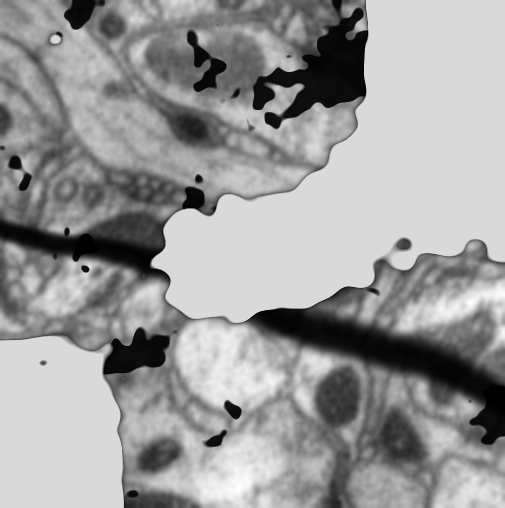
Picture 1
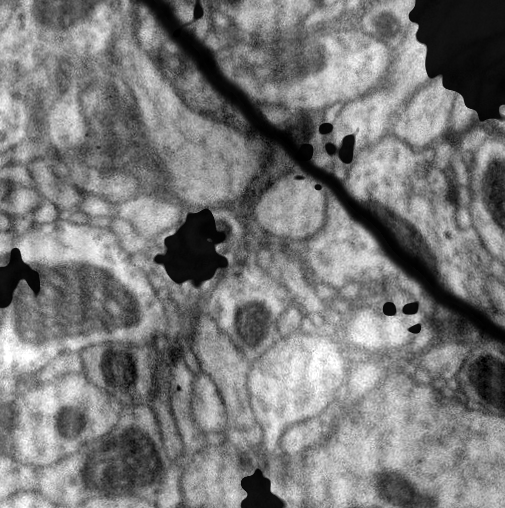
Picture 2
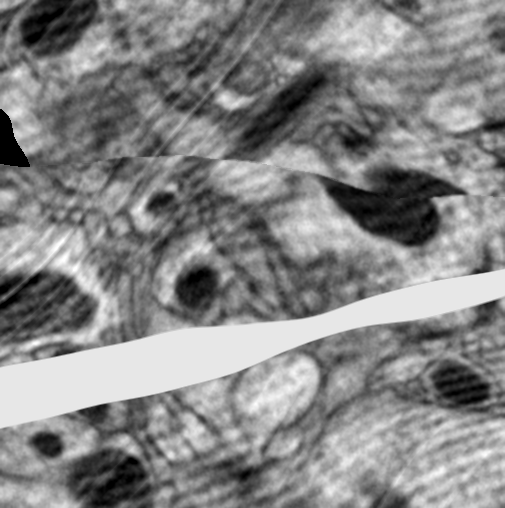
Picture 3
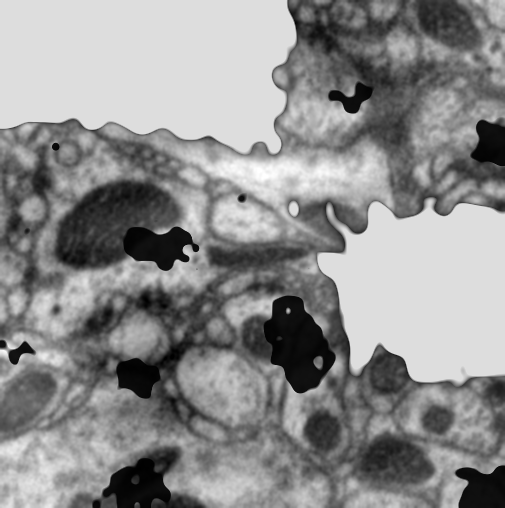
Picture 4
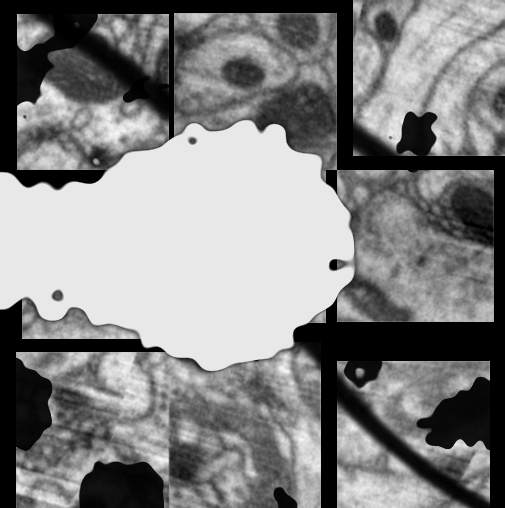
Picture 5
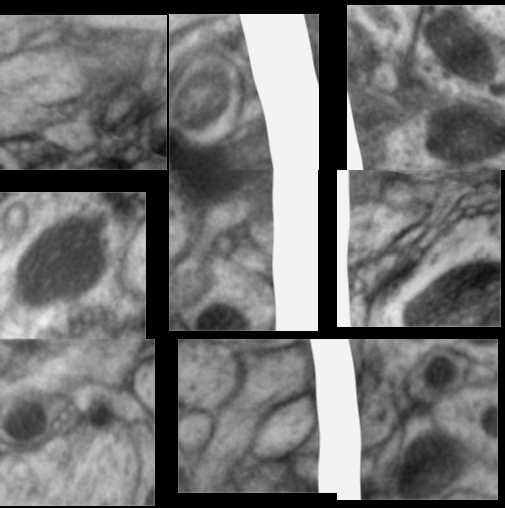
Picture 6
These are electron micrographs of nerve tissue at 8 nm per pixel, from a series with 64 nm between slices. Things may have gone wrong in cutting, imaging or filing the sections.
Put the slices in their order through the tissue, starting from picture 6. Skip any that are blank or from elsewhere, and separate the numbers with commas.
6, 3, 2, 5, 4, 1

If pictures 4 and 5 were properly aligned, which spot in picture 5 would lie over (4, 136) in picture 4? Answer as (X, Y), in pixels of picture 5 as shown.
(149, 20)

